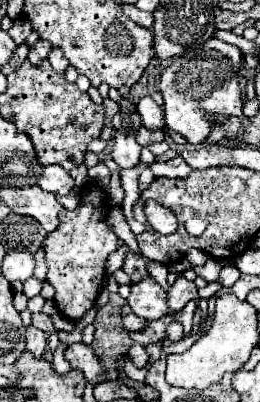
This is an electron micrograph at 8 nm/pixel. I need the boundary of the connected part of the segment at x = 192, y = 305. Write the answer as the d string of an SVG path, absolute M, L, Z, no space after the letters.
M194 299L194 301L188 303L188 307L182 311L182 315L178 315L178 321L184 327L184 335L190 335L190 331L192 331L192 319L194 319L196 309L198 309L198 301Z

